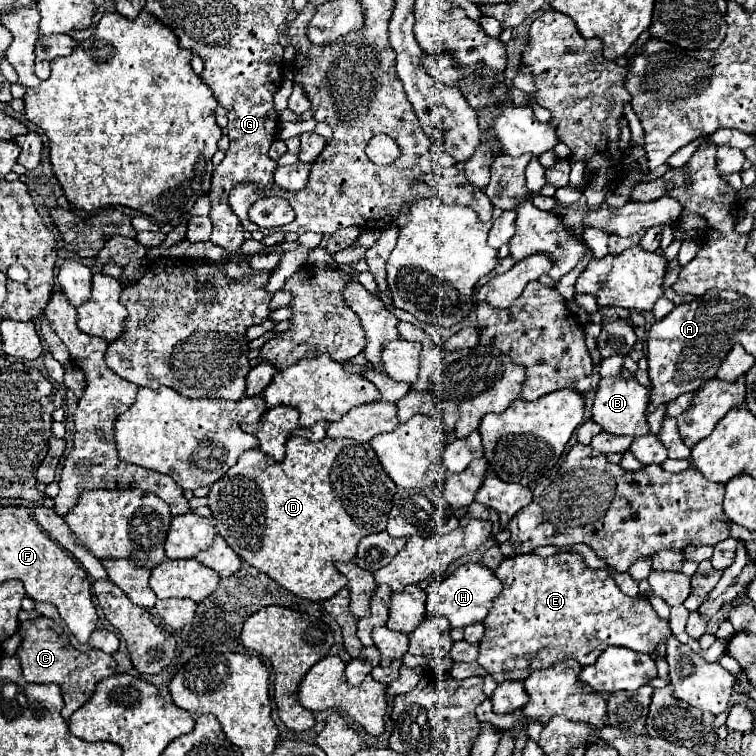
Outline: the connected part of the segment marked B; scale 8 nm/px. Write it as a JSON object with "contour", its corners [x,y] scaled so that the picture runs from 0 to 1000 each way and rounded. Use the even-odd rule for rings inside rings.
{"contour":[[[839,497],[828,500],[796,500],[788,513],[788,526],[783,537],[783,556],[799,566],[799,571],[812,577],[852,577],[860,574],[860,563],[854,558],[857,540],[857,513],[841,505]]]}

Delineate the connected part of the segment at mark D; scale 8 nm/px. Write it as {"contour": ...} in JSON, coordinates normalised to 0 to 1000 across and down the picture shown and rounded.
{"contour":[[[389,577],[378,585],[378,606],[373,611],[362,611],[341,593],[320,598],[315,611],[278,643],[275,669],[288,706],[320,741],[354,759],[381,783],[423,796],[439,791],[458,775],[458,762],[452,762],[442,746],[466,741],[481,709],[511,698],[521,653],[524,640],[511,630],[487,587],[460,579],[429,579],[423,585],[413,585],[407,579]]]}

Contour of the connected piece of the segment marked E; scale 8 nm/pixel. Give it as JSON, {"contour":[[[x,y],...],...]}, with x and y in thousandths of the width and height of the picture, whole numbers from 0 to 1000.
{"contour":[[[741,730],[725,738],[709,733],[688,733],[669,738],[656,754],[664,783],[651,794],[651,804],[640,817],[640,844],[635,849],[632,878],[643,884],[656,902],[693,899],[704,886],[728,884],[738,873],[757,870],[770,881],[786,878],[802,854],[828,854],[841,862],[862,865],[870,849],[886,841],[884,823],[873,820],[857,791],[833,791],[820,783],[802,754],[780,754],[765,733]]]}

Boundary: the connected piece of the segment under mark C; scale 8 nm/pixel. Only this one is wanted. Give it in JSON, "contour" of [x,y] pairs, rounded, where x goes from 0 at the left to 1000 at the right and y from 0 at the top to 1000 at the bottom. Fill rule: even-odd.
{"contour":[[[32,820],[24,828],[24,839],[29,844],[21,868],[26,870],[32,897],[34,902],[74,902],[85,921],[85,937],[82,950],[90,952],[124,915],[127,905],[135,897],[143,897],[151,892],[153,876],[146,865],[138,865],[135,860],[119,860],[119,862],[103,862],[95,852],[87,852],[74,833],[69,833],[58,820]]]}

